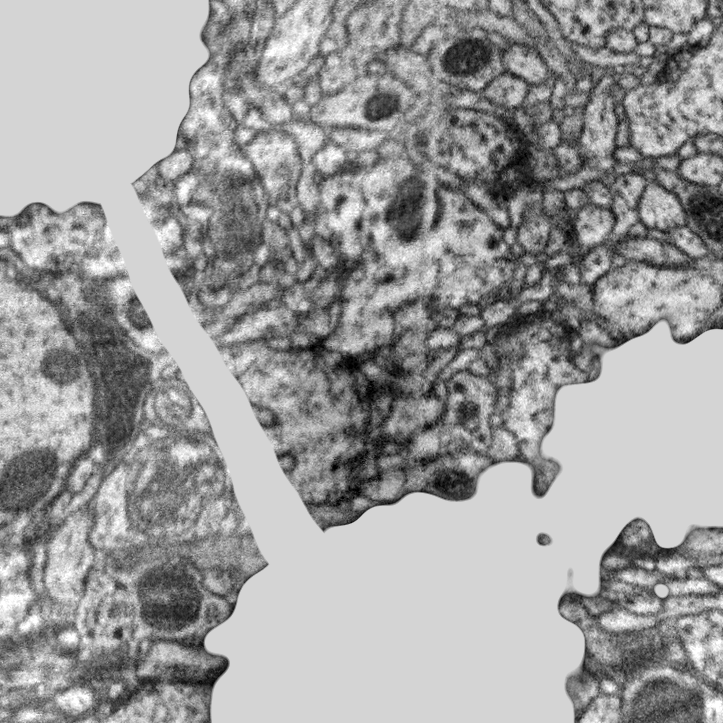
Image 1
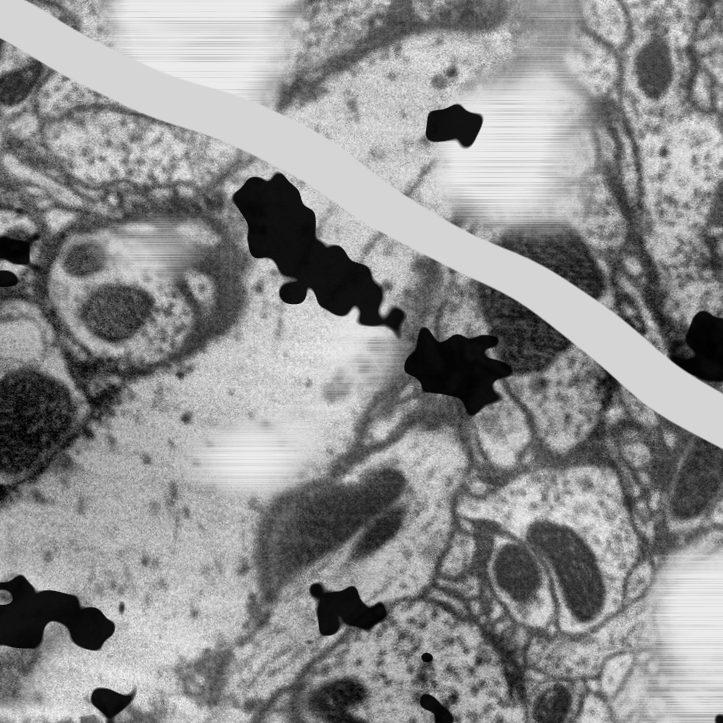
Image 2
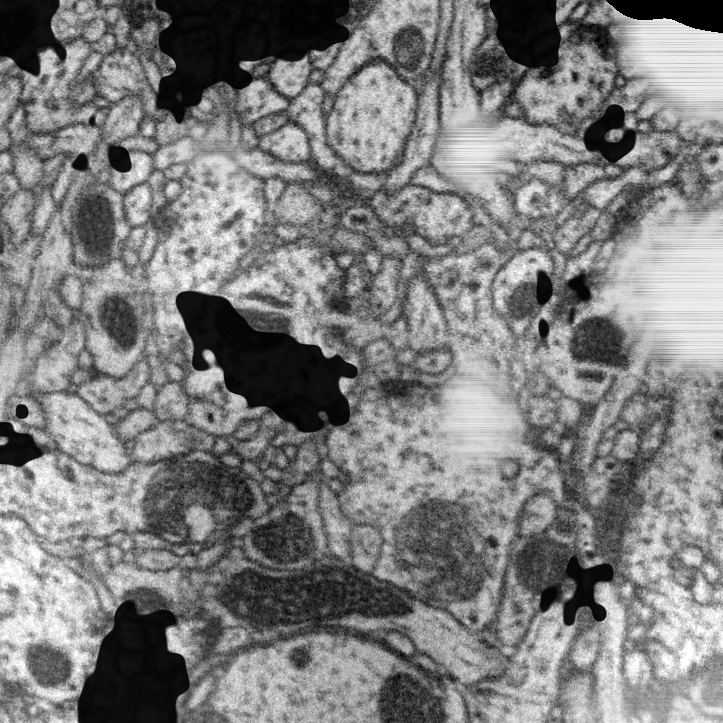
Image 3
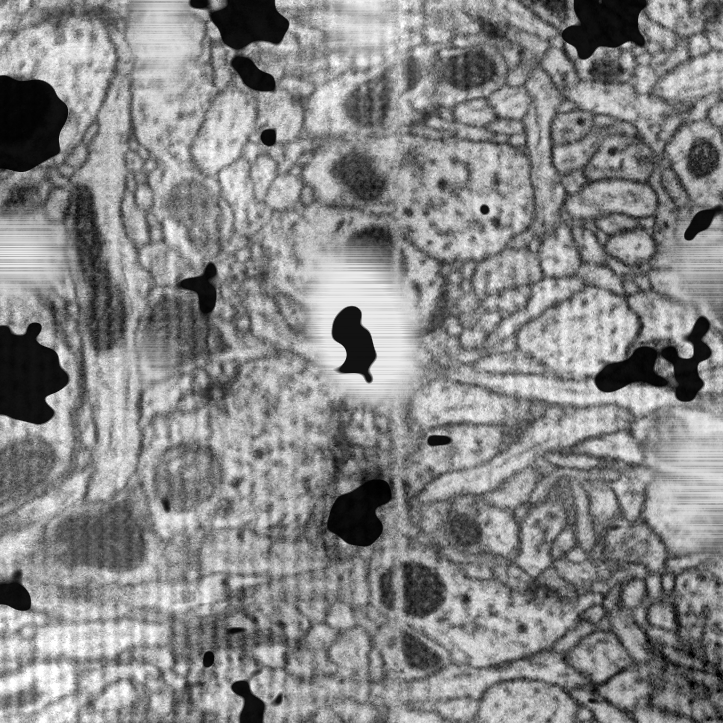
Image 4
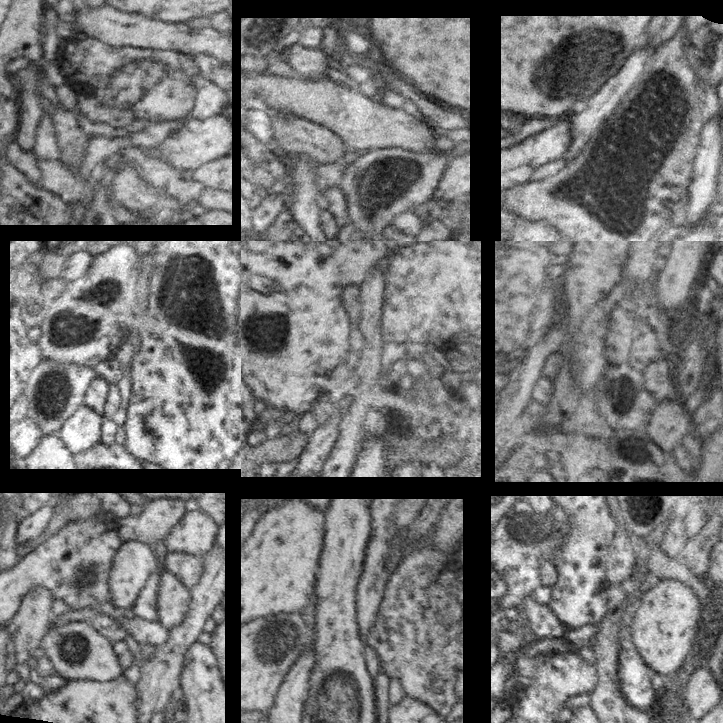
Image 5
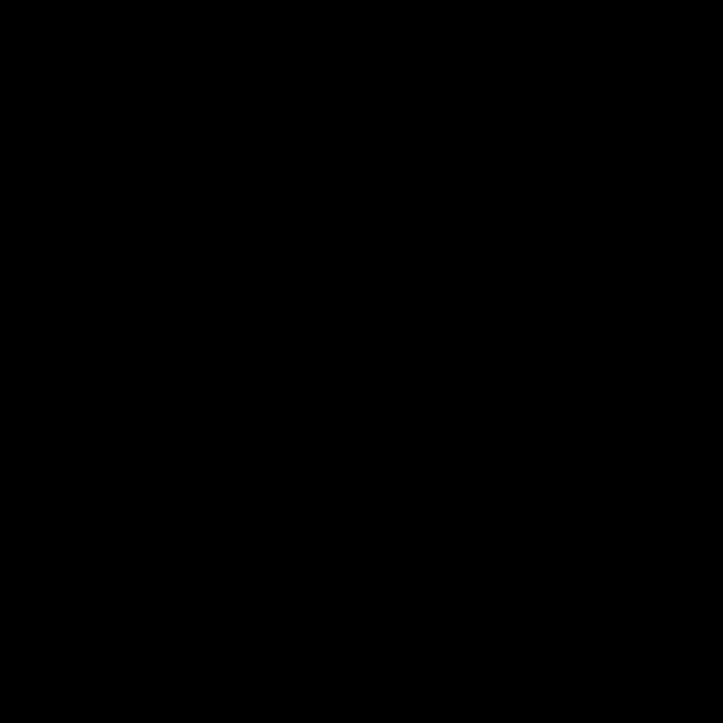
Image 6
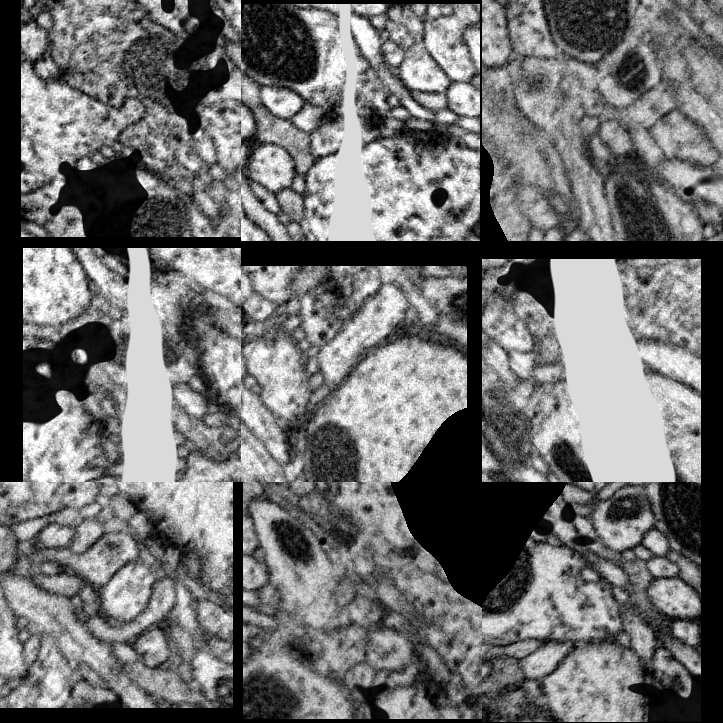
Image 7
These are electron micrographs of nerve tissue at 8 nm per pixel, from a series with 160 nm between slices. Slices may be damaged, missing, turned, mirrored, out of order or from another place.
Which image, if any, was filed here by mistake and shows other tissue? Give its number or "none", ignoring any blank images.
2

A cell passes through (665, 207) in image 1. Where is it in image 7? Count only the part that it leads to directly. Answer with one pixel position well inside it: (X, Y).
(674, 597)

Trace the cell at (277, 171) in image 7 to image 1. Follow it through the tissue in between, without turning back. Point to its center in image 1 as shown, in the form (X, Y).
(593, 223)

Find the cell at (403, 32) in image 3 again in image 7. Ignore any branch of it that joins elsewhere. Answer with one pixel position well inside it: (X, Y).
(595, 692)

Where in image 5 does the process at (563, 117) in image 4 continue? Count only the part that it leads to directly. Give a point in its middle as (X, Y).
(78, 508)

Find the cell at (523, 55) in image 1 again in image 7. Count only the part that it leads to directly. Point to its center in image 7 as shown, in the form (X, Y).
(418, 72)

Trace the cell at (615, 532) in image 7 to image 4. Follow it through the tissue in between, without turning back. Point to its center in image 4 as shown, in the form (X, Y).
(706, 166)

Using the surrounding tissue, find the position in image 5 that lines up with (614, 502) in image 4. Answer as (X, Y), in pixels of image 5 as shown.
(411, 659)

